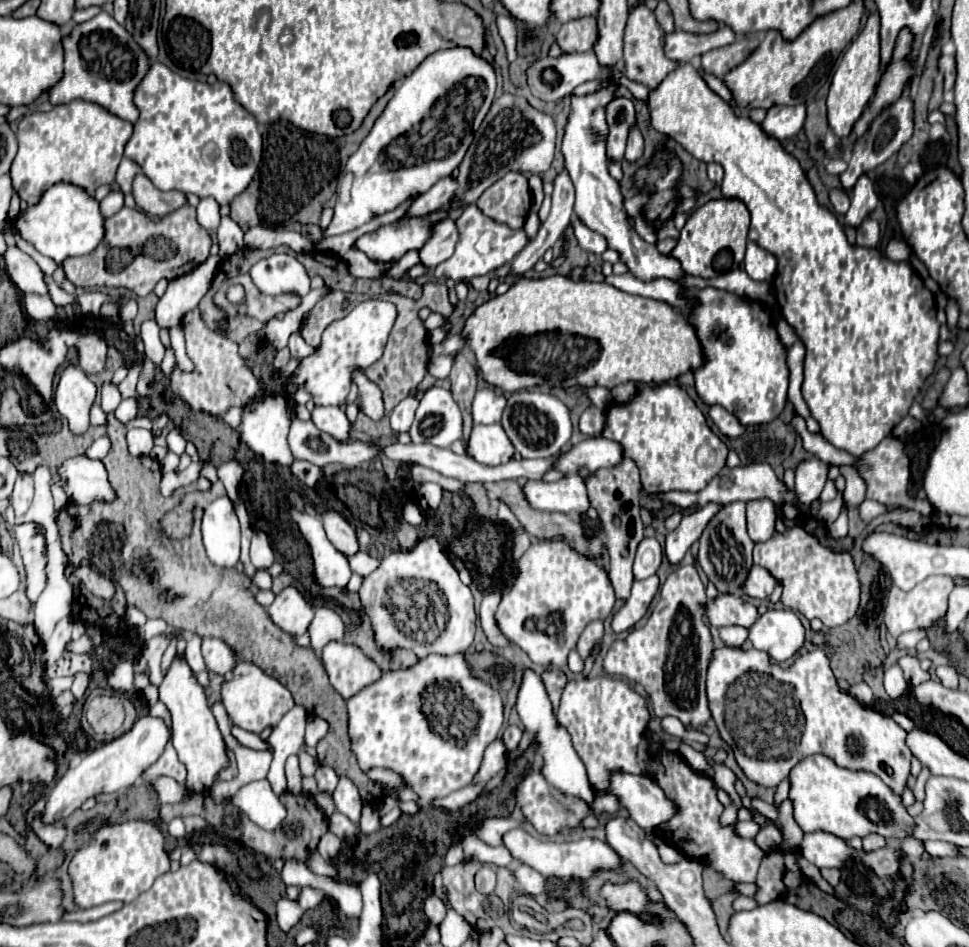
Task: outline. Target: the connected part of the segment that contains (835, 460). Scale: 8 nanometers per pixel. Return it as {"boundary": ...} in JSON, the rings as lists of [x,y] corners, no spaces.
{"boundary":[[[794,416],[792,418],[792,428],[800,434],[803,441],[803,447],[807,451],[811,451],[810,454],[814,454],[816,458],[824,460],[826,464],[838,464],[838,466],[856,466],[860,460],[854,458],[852,454],[844,452],[844,450],[838,450],[832,446],[827,440],[825,440],[819,433],[813,435],[813,433],[806,430],[806,422],[802,416]]]}

